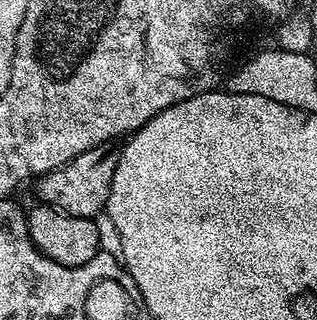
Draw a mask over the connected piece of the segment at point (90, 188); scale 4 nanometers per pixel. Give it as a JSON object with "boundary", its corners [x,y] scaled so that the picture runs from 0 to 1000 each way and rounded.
{"boundary":[[[366,441],[328,444],[300,463],[274,463],[237,500],[126,547],[114,559],[117,606],[132,634],[224,675],[303,684],[331,656],[350,613],[350,559],[363,550],[363,513],[375,513],[382,456]]]}

